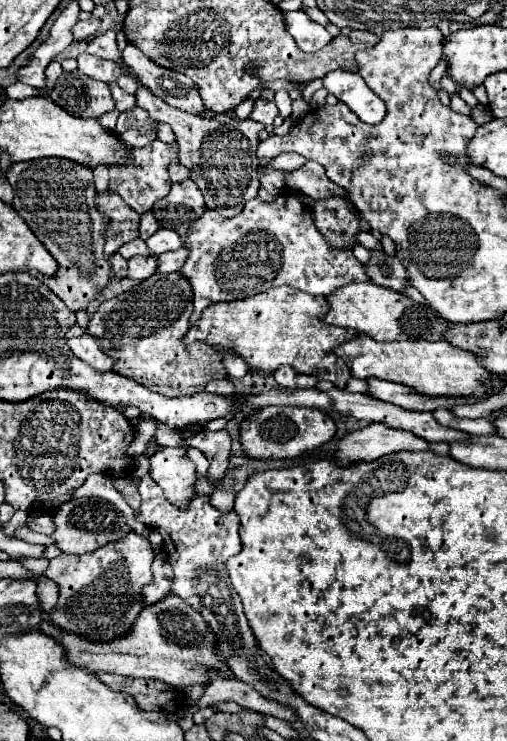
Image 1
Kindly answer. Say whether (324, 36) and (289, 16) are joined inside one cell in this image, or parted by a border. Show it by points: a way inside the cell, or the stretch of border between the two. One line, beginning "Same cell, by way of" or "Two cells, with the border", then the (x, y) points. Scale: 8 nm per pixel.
Same cell, by way of (307, 31)

